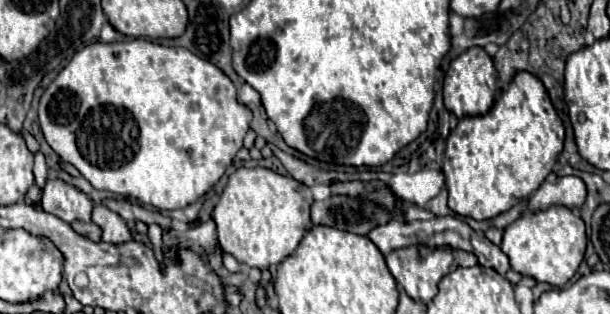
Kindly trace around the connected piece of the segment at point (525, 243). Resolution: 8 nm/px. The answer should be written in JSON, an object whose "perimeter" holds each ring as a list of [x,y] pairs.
{"perimeter":[[[549,206],[547,210],[529,212],[519,216],[503,230],[501,250],[509,256],[511,268],[537,282],[565,286],[577,272],[585,256],[585,222],[575,216],[567,206]]]}

